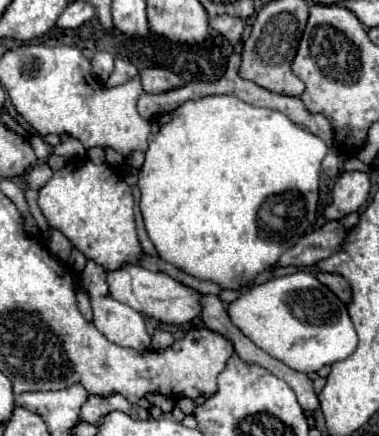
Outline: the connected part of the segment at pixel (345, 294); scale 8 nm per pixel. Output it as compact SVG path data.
M317 271L315 275L317 275L317 279L319 279L323 285L327 285L343 303L349 303L349 301L351 301L351 287L349 287L349 283L347 283L345 277L341 277L341 275L337 275L337 273L321 273L321 271Z

